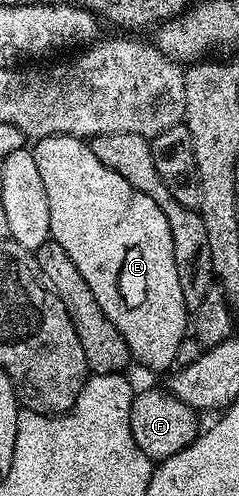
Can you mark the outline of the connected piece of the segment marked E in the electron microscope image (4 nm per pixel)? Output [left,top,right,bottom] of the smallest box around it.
[32,134,188,371]

